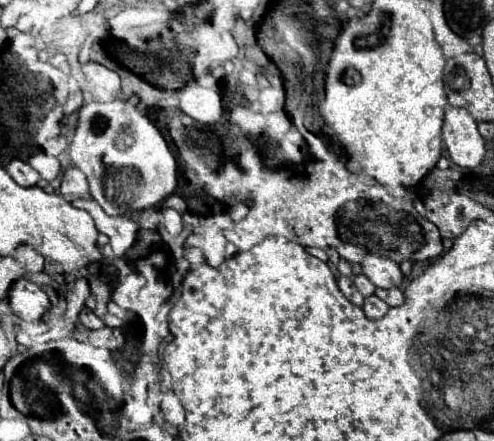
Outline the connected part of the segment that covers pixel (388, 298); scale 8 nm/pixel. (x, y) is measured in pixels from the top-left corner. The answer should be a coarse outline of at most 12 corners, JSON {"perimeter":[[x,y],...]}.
{"perimeter":[[400,287],[376,289],[380,299],[388,305],[400,305],[404,295]]}

